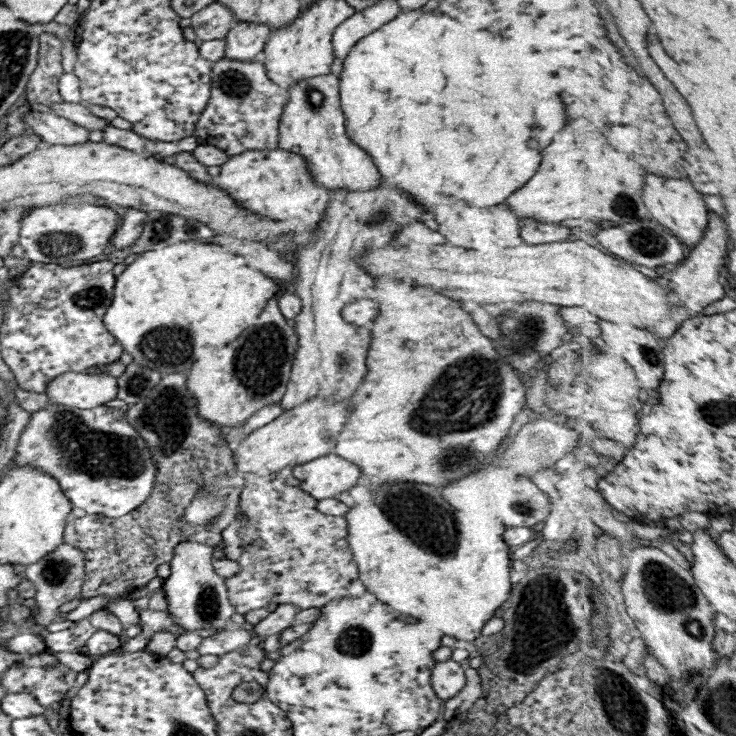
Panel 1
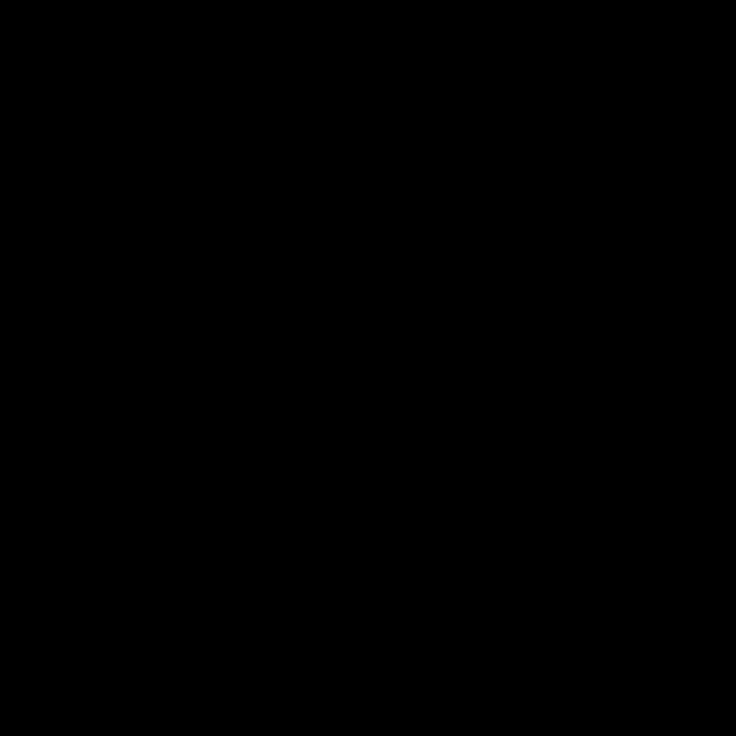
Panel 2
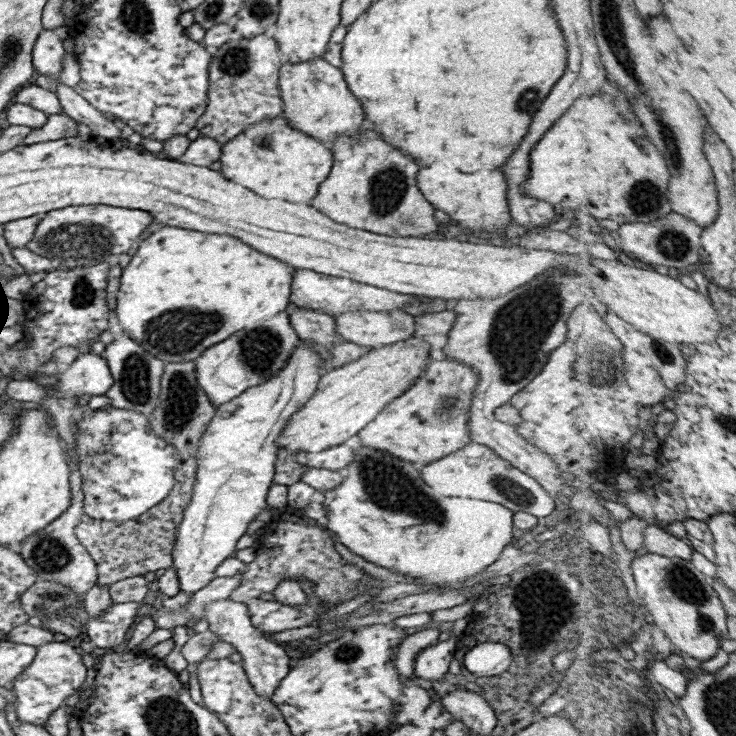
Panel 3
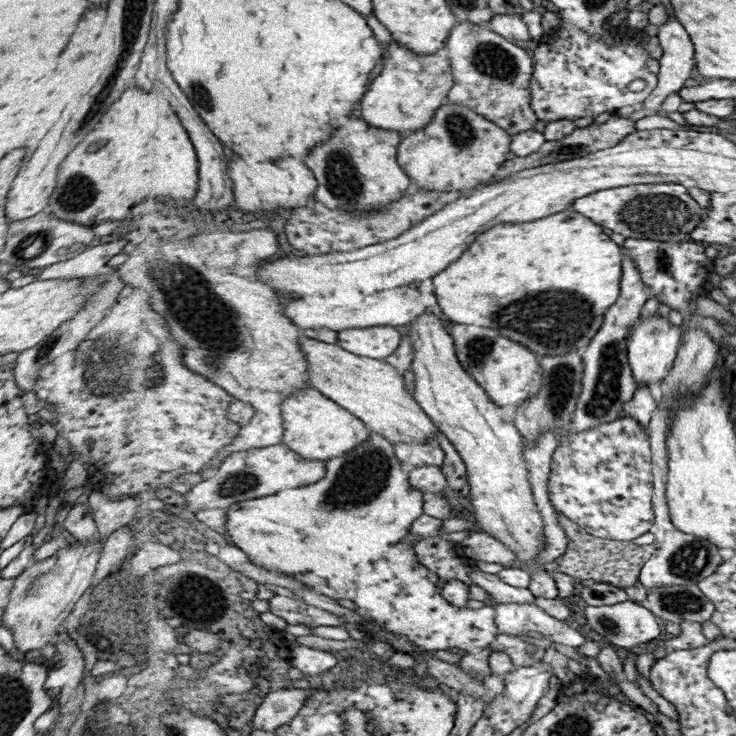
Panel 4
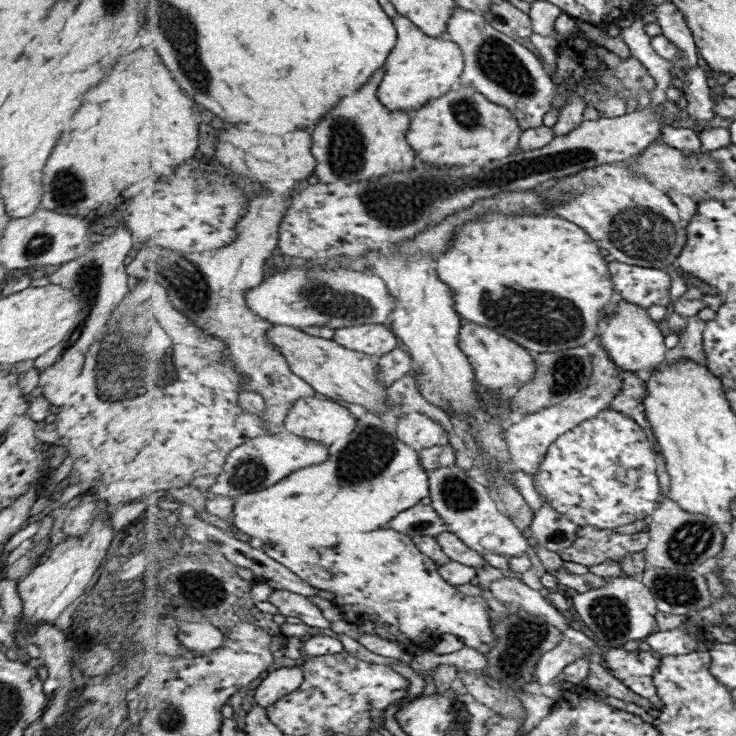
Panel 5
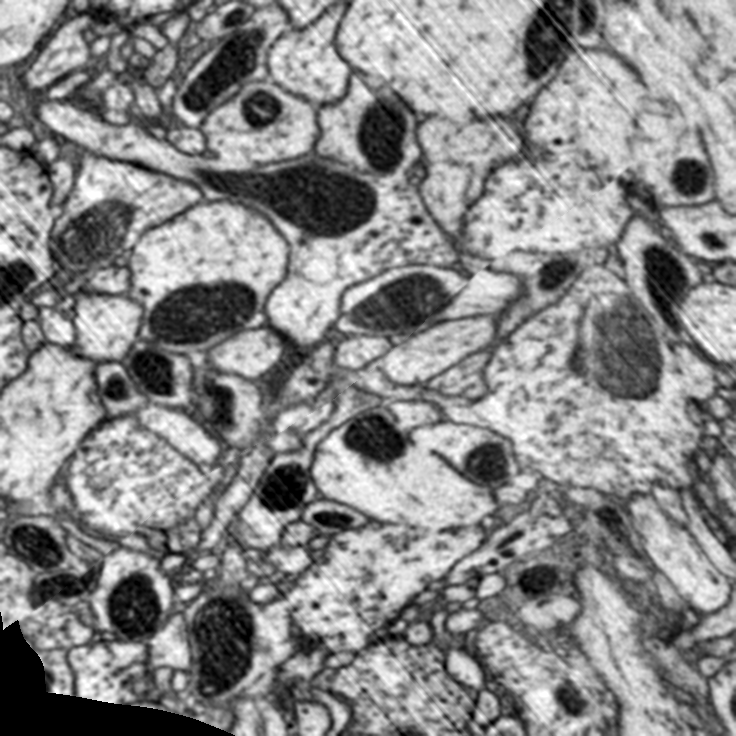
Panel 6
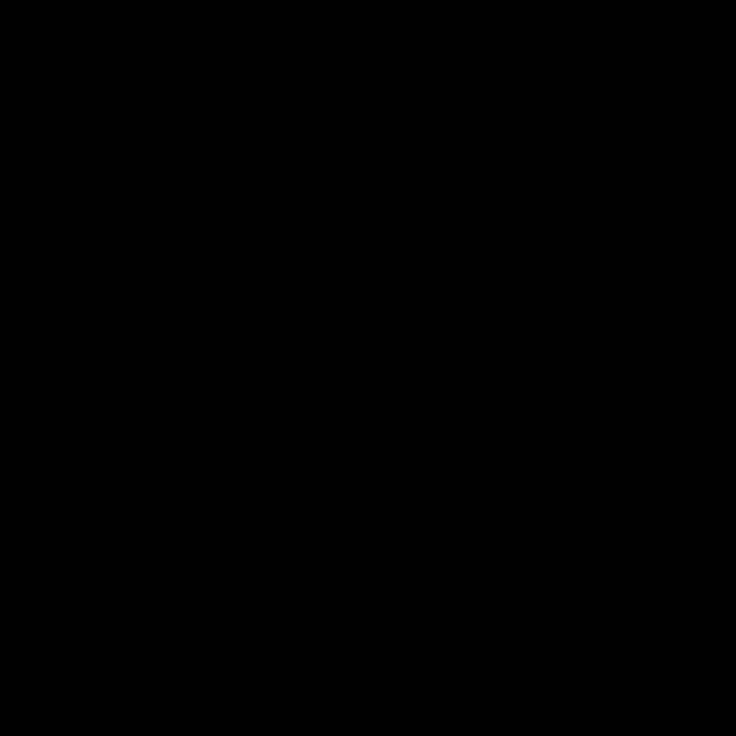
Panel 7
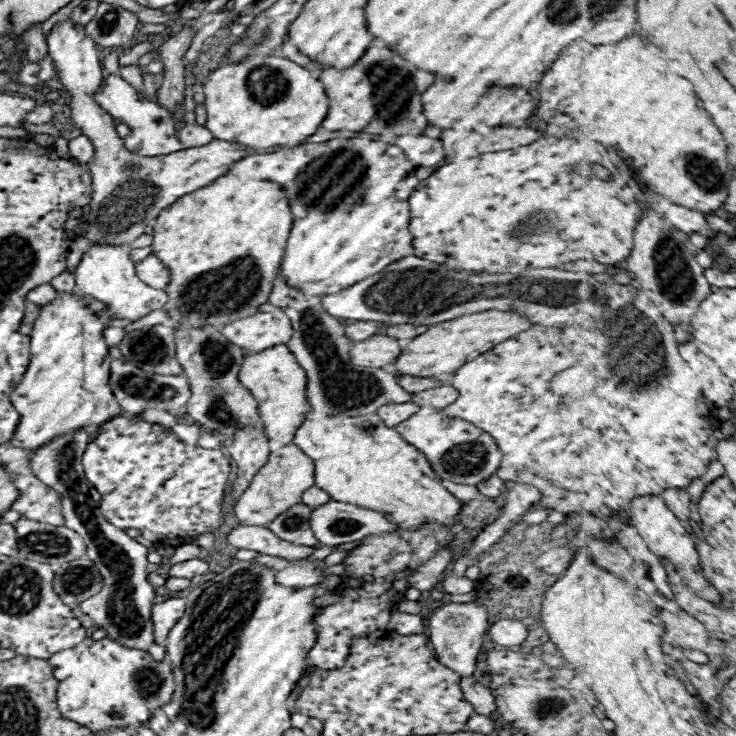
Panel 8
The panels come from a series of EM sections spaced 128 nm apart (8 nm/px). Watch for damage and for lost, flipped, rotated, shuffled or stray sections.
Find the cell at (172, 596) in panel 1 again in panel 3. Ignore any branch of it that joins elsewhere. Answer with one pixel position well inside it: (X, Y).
(236, 460)

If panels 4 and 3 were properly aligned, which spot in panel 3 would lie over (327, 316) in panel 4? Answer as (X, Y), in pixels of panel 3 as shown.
(420, 309)

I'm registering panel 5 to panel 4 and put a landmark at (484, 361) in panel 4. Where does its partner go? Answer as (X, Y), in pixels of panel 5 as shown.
(485, 356)

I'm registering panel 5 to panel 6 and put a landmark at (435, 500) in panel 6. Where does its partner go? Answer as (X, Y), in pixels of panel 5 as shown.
(308, 506)

